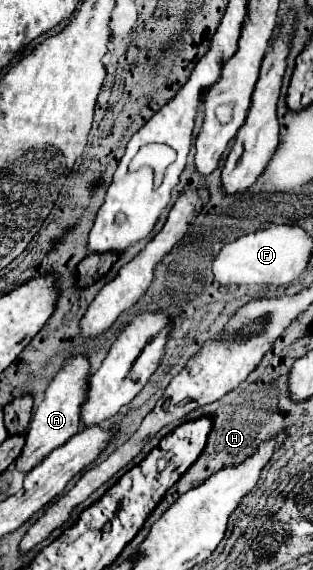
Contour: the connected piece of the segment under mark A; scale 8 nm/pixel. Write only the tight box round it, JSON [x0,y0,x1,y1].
[16,355,90,473]

